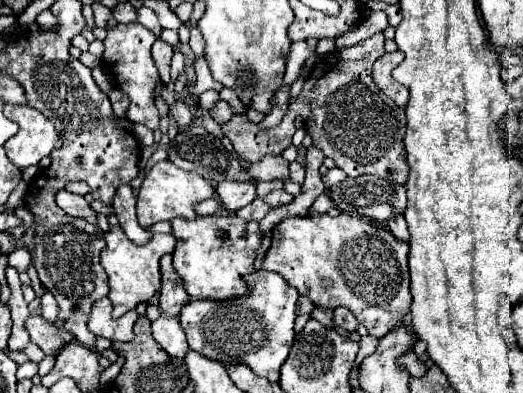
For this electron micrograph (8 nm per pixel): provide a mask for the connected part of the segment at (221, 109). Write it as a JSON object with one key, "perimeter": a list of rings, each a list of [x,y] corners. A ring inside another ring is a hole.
{"perimeter":[[[218,101],[218,103],[210,109],[210,115],[212,115],[218,123],[224,123],[226,119],[232,117],[232,107],[230,107],[226,101]]]}

